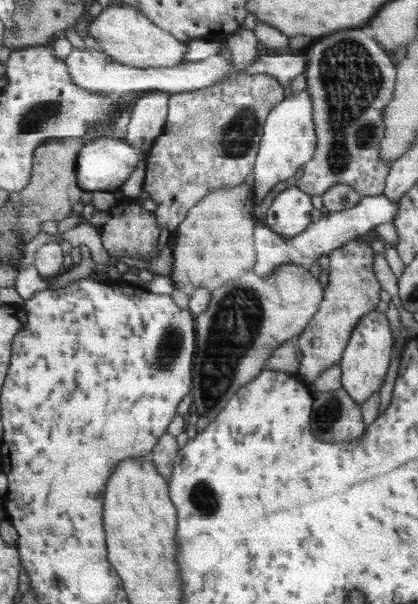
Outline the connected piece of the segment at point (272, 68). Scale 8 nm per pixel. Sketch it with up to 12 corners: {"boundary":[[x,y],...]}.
{"boundary":[[305,49],[261,54],[246,72],[272,74],[289,86],[304,72]]}

